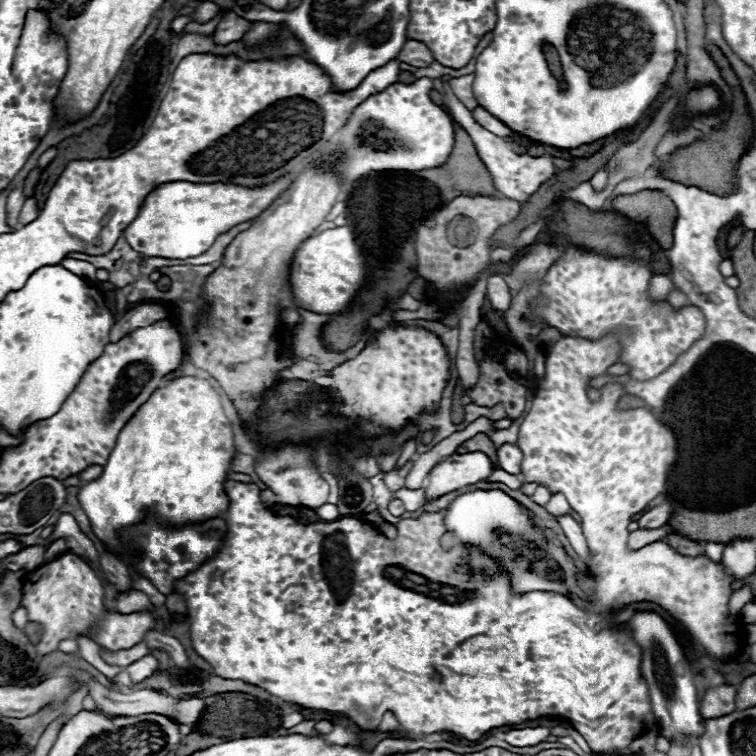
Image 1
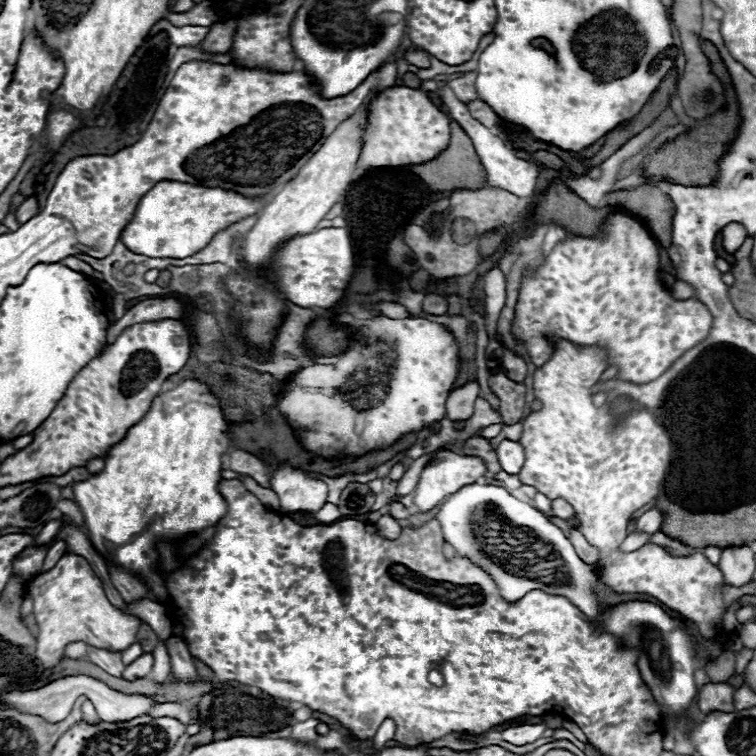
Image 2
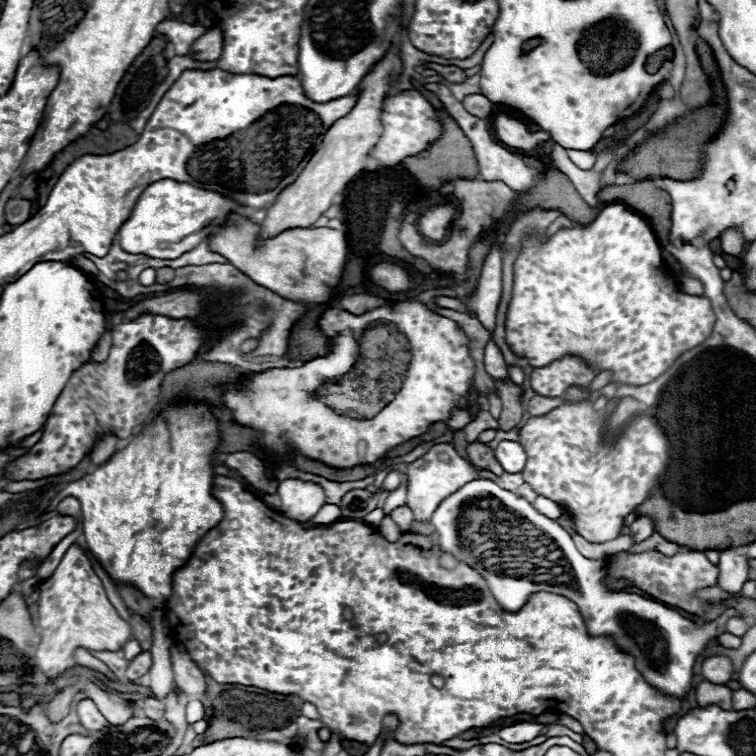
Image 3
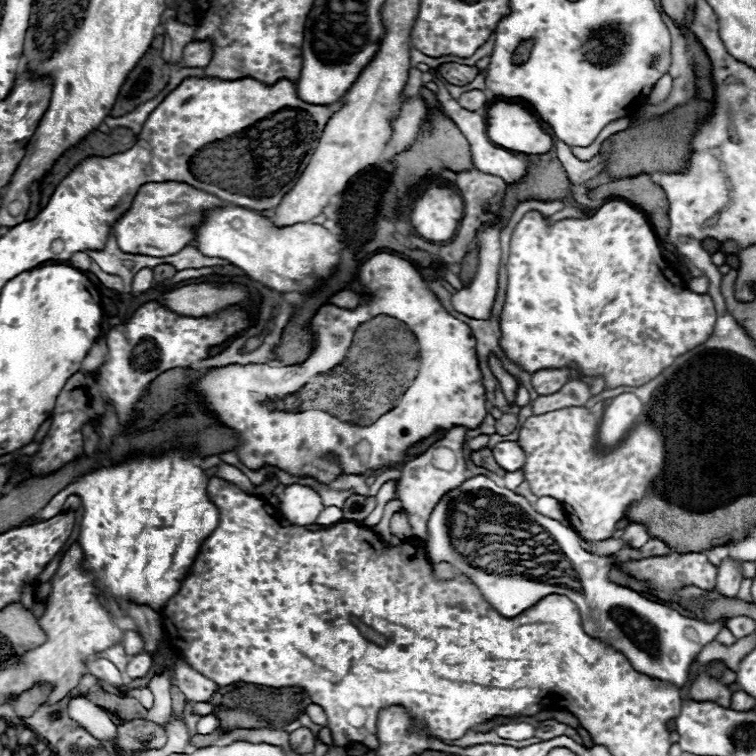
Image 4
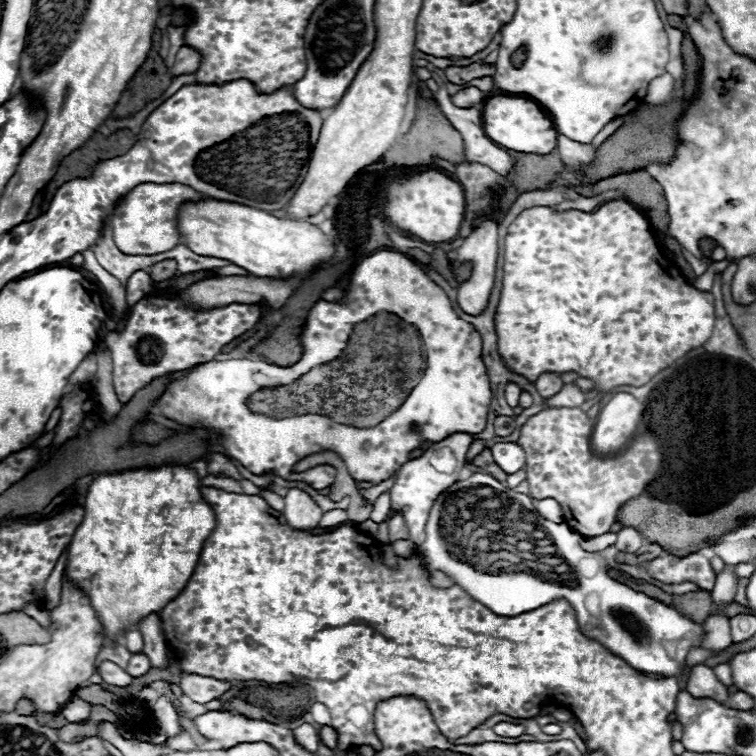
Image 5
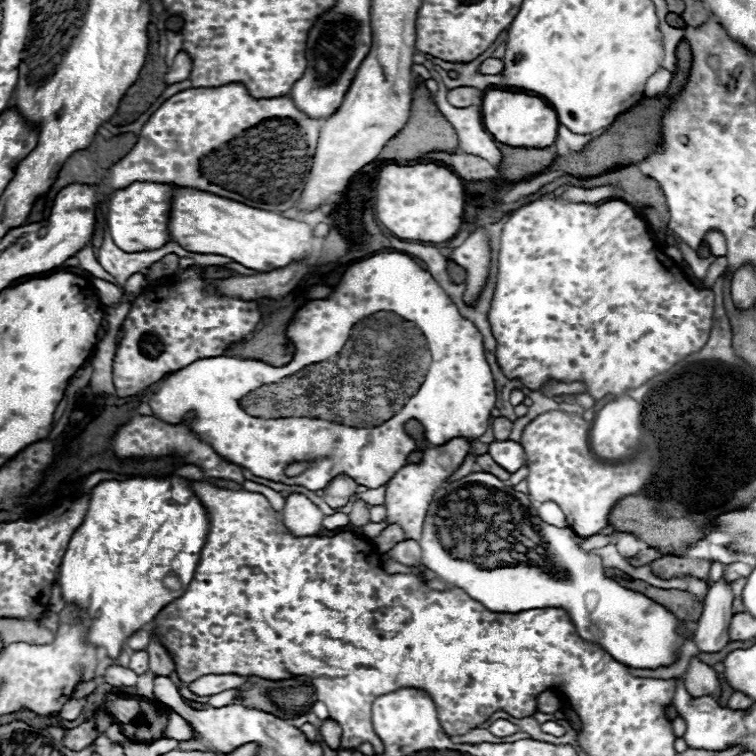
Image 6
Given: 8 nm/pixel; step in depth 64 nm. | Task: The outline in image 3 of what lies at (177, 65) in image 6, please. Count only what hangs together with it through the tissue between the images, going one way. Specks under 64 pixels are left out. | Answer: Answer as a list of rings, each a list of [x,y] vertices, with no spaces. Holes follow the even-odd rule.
[[[208,28],[208,32],[194,42],[190,54],[198,60],[216,60],[222,54],[222,42],[222,32],[218,28]]]

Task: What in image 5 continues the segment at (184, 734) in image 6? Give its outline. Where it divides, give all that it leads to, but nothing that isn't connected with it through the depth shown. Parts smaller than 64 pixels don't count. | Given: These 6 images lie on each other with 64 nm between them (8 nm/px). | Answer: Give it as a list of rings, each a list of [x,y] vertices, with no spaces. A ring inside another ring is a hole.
[[[158,696],[158,700],[150,706],[150,716],[156,722],[156,726],[160,726],[168,736],[178,734],[182,728],[178,722],[178,714],[166,696]]]

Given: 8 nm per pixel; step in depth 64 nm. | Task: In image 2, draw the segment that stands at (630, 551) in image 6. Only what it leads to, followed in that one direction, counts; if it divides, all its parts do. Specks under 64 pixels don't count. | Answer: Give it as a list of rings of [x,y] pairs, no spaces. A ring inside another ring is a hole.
[[[652,508],[652,510],[648,510],[646,514],[642,514],[636,520],[636,530],[644,530],[644,532],[652,532],[654,534],[654,532],[658,532],[660,524],[662,524],[662,514],[660,514],[660,510]]]

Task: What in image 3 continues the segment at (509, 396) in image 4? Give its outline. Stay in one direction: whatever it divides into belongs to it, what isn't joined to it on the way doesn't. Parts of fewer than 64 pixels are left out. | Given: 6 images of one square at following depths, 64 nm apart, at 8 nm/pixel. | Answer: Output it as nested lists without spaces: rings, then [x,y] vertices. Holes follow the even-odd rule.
[[[492,340],[487,343],[486,350],[484,350],[484,366],[492,378],[508,378],[503,354]]]

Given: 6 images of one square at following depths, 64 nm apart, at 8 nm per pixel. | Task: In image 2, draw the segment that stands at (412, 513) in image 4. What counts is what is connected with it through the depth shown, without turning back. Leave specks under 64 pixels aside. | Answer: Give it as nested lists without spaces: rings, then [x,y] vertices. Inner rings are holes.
[[[468,380],[462,388],[454,390],[446,402],[446,412],[450,420],[466,420],[472,416],[472,406],[480,394],[480,386],[474,380]],[[438,452],[434,460],[422,470],[420,482],[414,490],[414,504],[418,510],[428,512],[448,494],[458,492],[462,486],[476,482],[486,474],[486,464],[476,456],[454,452]]]

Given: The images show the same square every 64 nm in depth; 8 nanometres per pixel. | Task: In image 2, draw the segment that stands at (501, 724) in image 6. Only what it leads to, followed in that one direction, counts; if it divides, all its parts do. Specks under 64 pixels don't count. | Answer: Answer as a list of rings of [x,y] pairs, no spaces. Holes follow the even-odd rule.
[[[524,724],[524,726],[518,726],[518,728],[508,728],[502,732],[502,740],[514,744],[514,746],[524,746],[524,744],[532,744],[536,742],[538,738],[542,738],[546,726],[544,724]]]

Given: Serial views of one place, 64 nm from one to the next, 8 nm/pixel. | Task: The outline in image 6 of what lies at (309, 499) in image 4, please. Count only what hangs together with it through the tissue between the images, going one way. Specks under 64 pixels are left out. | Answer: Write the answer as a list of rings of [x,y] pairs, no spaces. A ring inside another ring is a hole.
[[[294,492],[286,496],[286,506],[282,510],[282,516],[286,528],[296,536],[314,536],[322,530],[324,514],[304,494]]]

